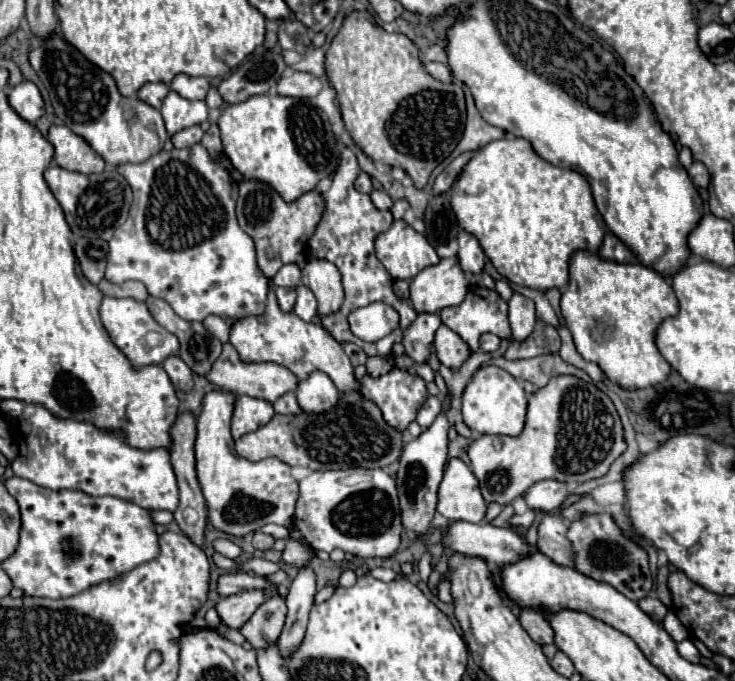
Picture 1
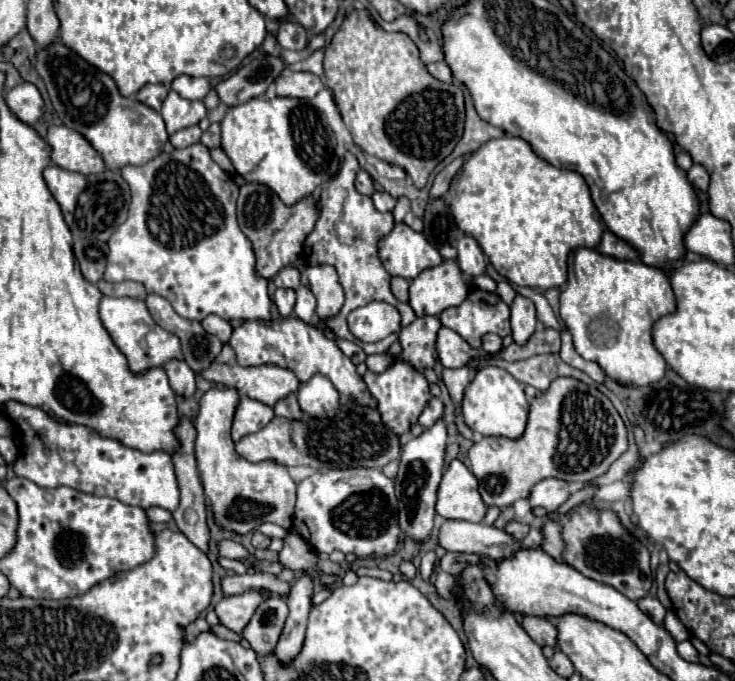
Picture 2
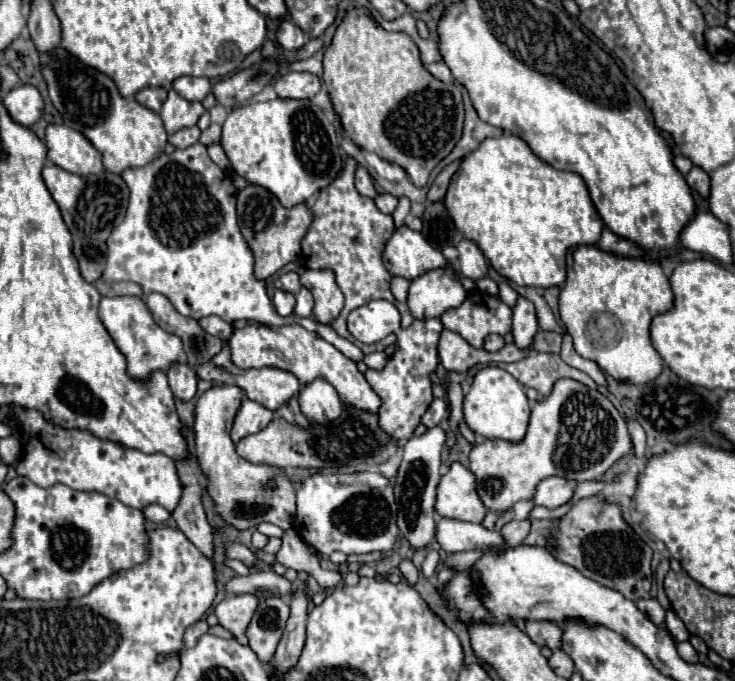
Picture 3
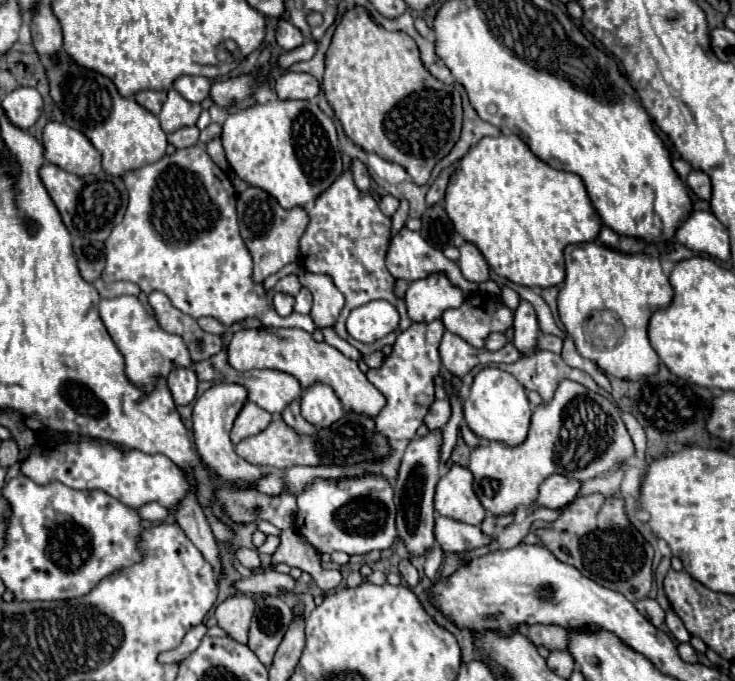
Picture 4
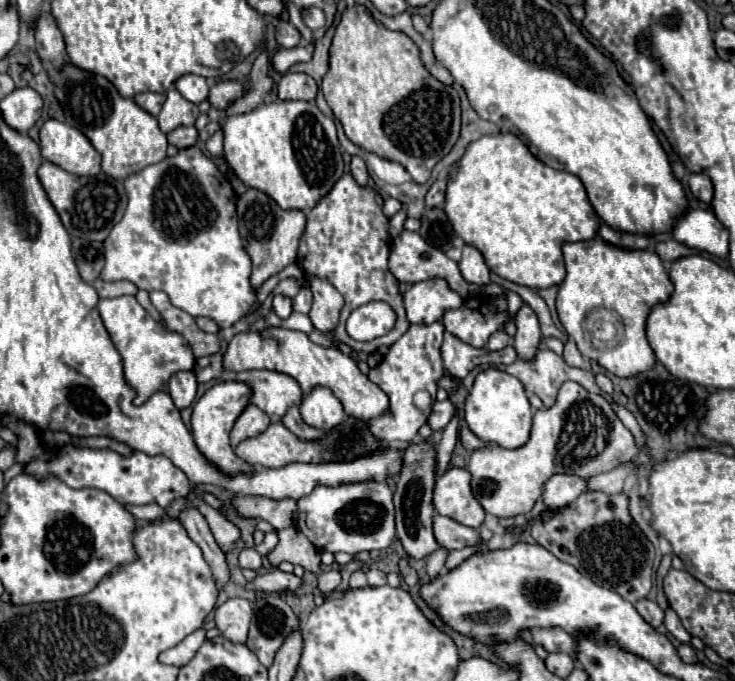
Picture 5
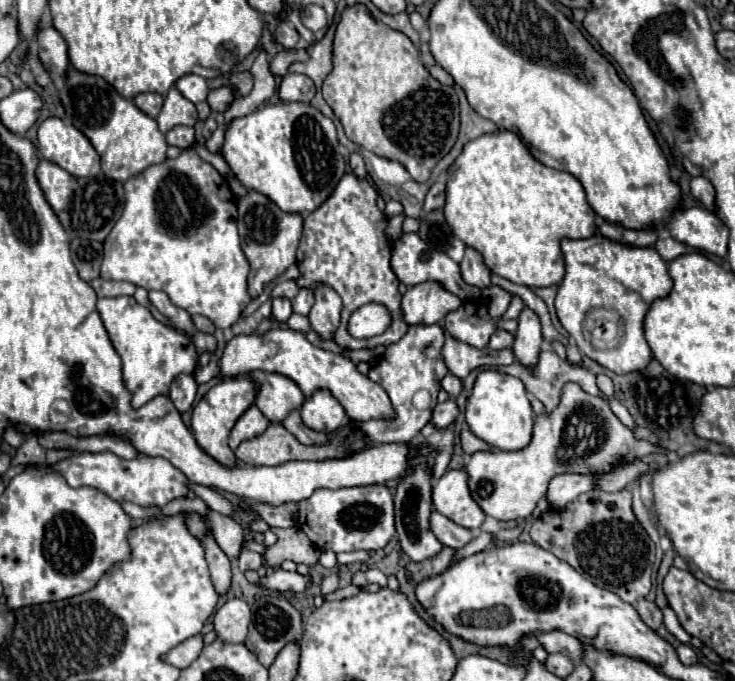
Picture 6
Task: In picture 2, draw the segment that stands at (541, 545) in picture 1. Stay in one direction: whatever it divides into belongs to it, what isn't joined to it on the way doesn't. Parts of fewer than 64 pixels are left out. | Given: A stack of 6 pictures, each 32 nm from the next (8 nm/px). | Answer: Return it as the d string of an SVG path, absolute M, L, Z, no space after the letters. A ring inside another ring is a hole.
M548 518L546 526L544 526L544 544L542 544L542 550L548 552L552 558L560 560L560 554L562 554L562 536L560 536L560 522L556 518Z

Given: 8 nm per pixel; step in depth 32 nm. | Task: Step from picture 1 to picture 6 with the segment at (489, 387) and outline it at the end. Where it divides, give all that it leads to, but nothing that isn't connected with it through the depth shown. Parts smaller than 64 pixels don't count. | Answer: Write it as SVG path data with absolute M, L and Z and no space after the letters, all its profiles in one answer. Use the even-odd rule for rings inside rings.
M496 370L480 372L474 390L466 402L466 422L478 438L494 448L500 448L504 452L516 452L520 448L526 448L532 440L534 412L524 384L514 376L500 374Z

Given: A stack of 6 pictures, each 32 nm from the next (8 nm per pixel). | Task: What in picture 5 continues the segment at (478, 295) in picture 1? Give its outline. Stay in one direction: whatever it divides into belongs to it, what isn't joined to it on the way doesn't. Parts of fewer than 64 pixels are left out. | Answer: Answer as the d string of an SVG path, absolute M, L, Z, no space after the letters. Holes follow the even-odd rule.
M462 304L456 310L448 310L442 318L442 324L462 342L482 348L486 346L490 334L500 330L506 320L506 312L494 314L488 304L480 304L478 308L468 308L468 304Z

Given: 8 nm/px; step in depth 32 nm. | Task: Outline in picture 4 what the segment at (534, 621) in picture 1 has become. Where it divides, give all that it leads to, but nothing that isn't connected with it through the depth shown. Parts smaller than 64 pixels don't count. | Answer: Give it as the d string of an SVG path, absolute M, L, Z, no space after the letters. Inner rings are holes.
M528 626L528 636L536 646L544 646L550 652L568 650L570 644L570 636L562 626Z

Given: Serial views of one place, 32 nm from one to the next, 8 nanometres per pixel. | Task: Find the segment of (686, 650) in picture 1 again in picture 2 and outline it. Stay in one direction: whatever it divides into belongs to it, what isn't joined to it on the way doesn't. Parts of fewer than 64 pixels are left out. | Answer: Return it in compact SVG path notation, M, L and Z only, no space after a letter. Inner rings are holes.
M688 640L678 644L678 654L680 654L684 660L688 660L688 662L698 662L698 652L696 652L696 648L694 648Z

